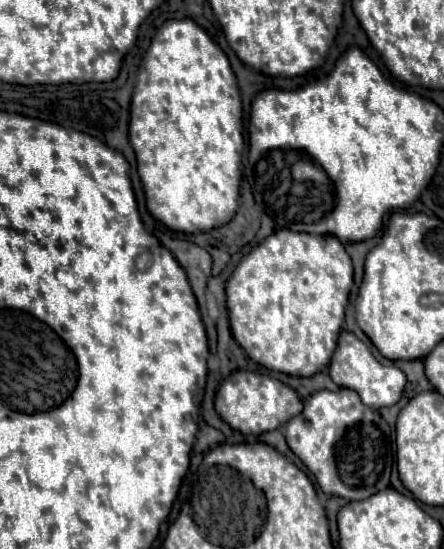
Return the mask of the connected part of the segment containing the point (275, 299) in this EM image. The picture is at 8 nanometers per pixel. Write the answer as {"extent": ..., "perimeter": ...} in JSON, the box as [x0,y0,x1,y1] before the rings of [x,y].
{"extent":[226,230,352,376],"perimeter":[[[276,230],[242,258],[226,282],[232,334],[264,368],[312,376],[330,362],[352,284],[352,260],[336,236]]]}

